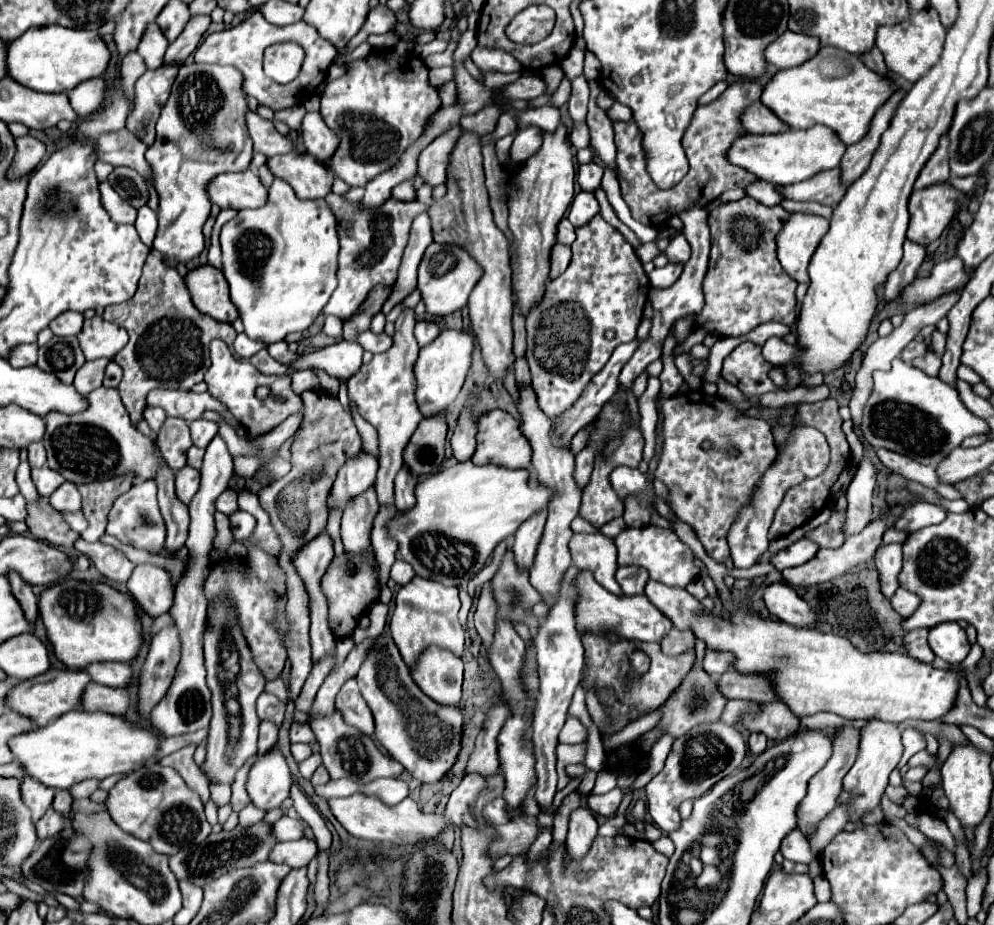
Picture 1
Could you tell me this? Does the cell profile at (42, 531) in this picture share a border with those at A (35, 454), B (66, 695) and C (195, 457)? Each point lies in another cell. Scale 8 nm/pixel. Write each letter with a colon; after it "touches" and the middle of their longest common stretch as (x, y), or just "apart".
A: apart
B: apart
C: apart

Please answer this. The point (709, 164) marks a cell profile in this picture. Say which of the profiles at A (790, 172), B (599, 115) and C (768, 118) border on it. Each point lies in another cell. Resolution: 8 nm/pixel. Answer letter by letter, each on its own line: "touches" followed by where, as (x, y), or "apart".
A: touches (735, 163)
B: touches (614, 145)
C: touches (741, 116)

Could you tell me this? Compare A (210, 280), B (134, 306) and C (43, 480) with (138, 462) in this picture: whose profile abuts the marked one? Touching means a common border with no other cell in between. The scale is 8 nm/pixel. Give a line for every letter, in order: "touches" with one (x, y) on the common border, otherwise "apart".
A: apart
B: touches (124, 407)
C: touches (56, 471)

